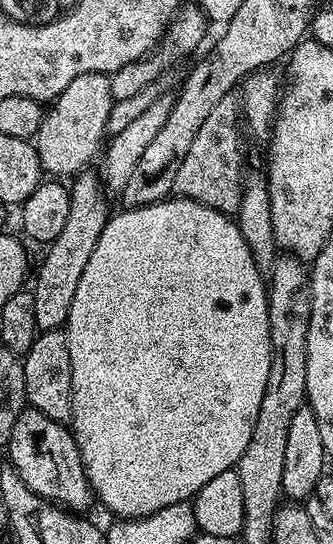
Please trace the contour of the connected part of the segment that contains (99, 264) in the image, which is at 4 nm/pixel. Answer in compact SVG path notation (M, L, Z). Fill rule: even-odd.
M168 198L144 208L119 210L116 216L114 213L108 219L81 273L81 282L77 282L77 294L73 294L73 306L69 306L65 331L69 338L69 366L73 366L69 427L75 436L87 481L95 491L98 503L116 512L116 517L140 520L142 516L153 514L165 506L173 506L182 500L190 501L201 486L209 482L209 478L217 478L217 474L225 474L238 465L253 435L253 422L261 410L265 382L269 382L271 343L267 285L268 281L259 272L241 230L228 213L213 210L201 202Z

